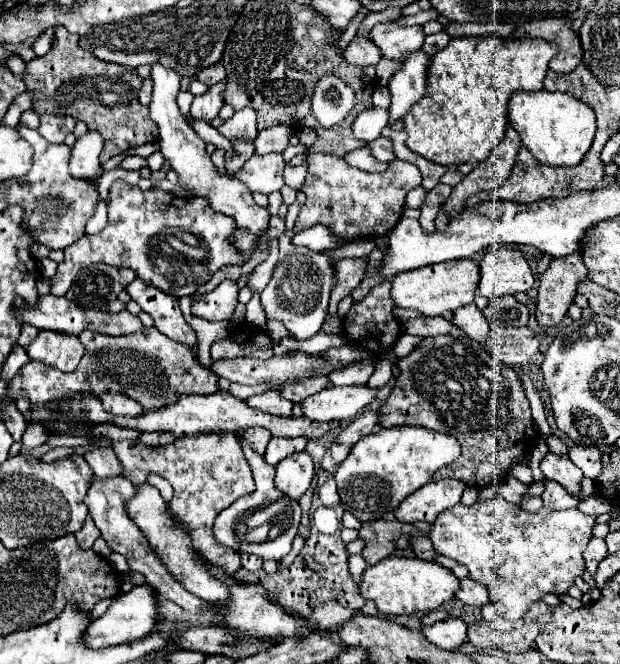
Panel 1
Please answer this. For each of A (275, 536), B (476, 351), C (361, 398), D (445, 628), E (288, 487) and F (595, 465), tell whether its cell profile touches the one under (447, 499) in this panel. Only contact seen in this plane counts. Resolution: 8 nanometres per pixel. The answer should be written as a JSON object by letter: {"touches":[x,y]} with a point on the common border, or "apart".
{"A":"apart","B":{"touches":[451,478]},"C":"apart","D":"apart","E":"apart","F":"apart"}

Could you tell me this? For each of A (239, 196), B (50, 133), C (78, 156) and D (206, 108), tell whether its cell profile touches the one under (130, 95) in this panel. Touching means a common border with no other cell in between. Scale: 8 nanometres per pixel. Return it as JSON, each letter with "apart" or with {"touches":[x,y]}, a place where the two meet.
{"A":{"touches":[155,123]},"B":{"touches":[59,114]},"C":{"touches":[103,143]},"D":"apart"}

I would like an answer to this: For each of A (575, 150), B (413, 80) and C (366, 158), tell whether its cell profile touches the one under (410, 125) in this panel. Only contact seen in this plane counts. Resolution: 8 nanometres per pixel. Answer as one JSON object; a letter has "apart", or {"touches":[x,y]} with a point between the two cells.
{"A":{"touches":[513,94]},"B":{"touches":[424,91]},"C":"apart"}

